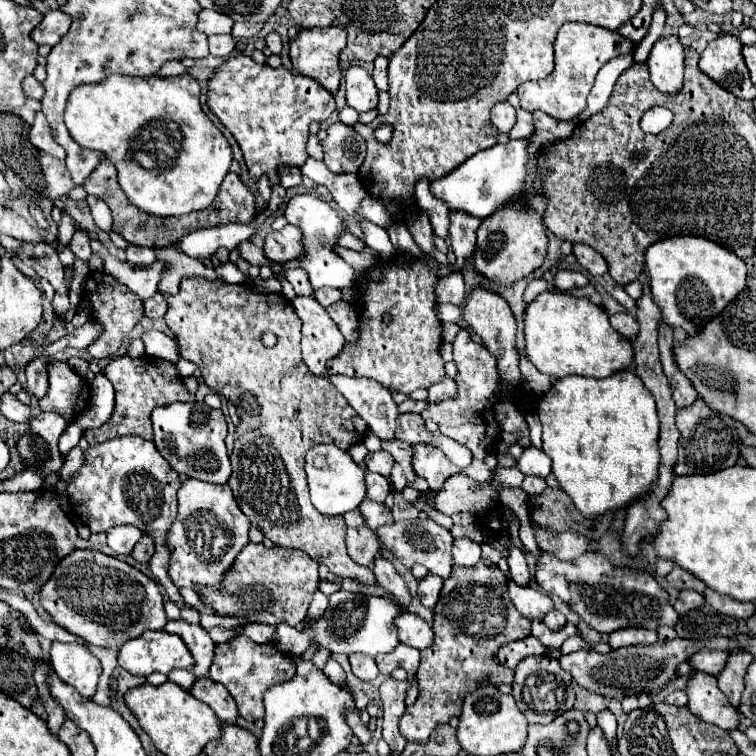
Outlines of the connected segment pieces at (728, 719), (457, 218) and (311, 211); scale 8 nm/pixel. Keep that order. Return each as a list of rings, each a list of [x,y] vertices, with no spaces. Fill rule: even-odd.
[[[693,673],[687,683],[687,709],[701,721],[709,721],[725,731],[737,729],[739,713],[729,705],[723,691],[717,687],[717,677],[709,673]]]
[[[451,211],[449,237],[451,237],[451,249],[456,255],[456,262],[448,267],[439,264],[437,271],[439,278],[461,271],[466,258],[473,256],[477,241],[476,231],[480,224],[479,217],[471,217],[469,213],[463,211]]]
[[[295,195],[291,201],[287,201],[285,207],[285,219],[299,227],[303,233],[304,256],[301,259],[301,269],[307,271],[309,281],[313,285],[313,289],[319,287],[349,287],[353,285],[355,277],[353,277],[353,269],[333,251],[333,247],[337,245],[337,237],[347,231],[347,223],[343,217],[339,217],[339,213],[335,209],[331,209],[329,203],[325,203],[323,199],[315,197],[315,195]]]

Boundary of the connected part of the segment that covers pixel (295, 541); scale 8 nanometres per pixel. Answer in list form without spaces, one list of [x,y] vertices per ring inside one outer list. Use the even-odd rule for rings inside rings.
[[[185,277],[179,285],[179,293],[177,295],[171,295],[167,297],[167,303],[169,303],[169,309],[165,313],[165,321],[167,325],[171,327],[171,331],[177,335],[179,339],[179,345],[181,345],[181,357],[187,359],[187,361],[193,361],[201,373],[203,373],[203,379],[205,383],[221,397],[225,397],[227,401],[231,401],[237,409],[237,415],[241,419],[241,423],[237,425],[237,431],[235,431],[235,449],[231,453],[231,465],[233,465],[233,473],[229,477],[229,487],[233,489],[233,495],[239,503],[239,507],[243,509],[243,513],[251,519],[251,525],[261,529],[263,535],[267,539],[271,539],[275,545],[279,547],[289,547],[289,549],[301,549],[301,551],[307,551],[309,557],[313,557],[317,563],[323,563],[329,567],[331,573],[337,573],[337,575],[345,575],[345,577],[351,577],[351,579],[359,579],[361,583],[367,583],[367,585],[373,585],[375,583],[375,575],[371,573],[369,567],[361,567],[357,565],[349,555],[347,555],[347,547],[345,547],[345,521],[343,517],[323,517],[311,503],[309,499],[309,487],[307,487],[307,477],[305,477],[305,455],[311,447],[319,445],[319,443],[333,443],[335,447],[339,449],[349,449],[353,443],[361,443],[365,439],[365,433],[367,433],[367,423],[351,409],[351,405],[347,403],[347,399],[335,389],[335,385],[331,385],[331,381],[327,377],[315,377],[307,365],[303,365],[303,359],[301,359],[301,325],[299,325],[299,317],[297,313],[293,313],[293,307],[291,307],[291,301],[283,295],[273,295],[273,293],[259,293],[255,289],[251,289],[249,285],[227,285],[223,281],[207,281],[203,277]],[[271,329],[275,335],[277,335],[277,345],[267,349],[261,341],[261,335],[263,331]]]

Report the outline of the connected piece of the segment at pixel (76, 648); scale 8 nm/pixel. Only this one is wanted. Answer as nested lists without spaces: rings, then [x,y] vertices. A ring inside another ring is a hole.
[[[53,641],[49,657],[61,681],[75,687],[83,697],[93,697],[101,675],[101,665],[99,659],[87,647],[79,643]]]

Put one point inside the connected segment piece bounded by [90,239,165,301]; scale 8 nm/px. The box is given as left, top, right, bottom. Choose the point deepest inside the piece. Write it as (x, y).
(142, 279)

